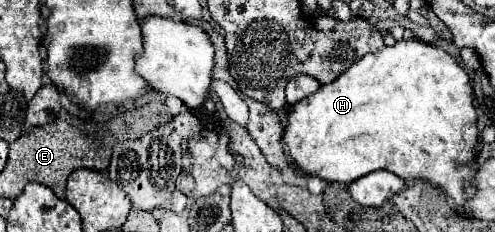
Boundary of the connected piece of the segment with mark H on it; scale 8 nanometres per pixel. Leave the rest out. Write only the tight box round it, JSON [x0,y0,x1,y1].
[282,39,478,207]

